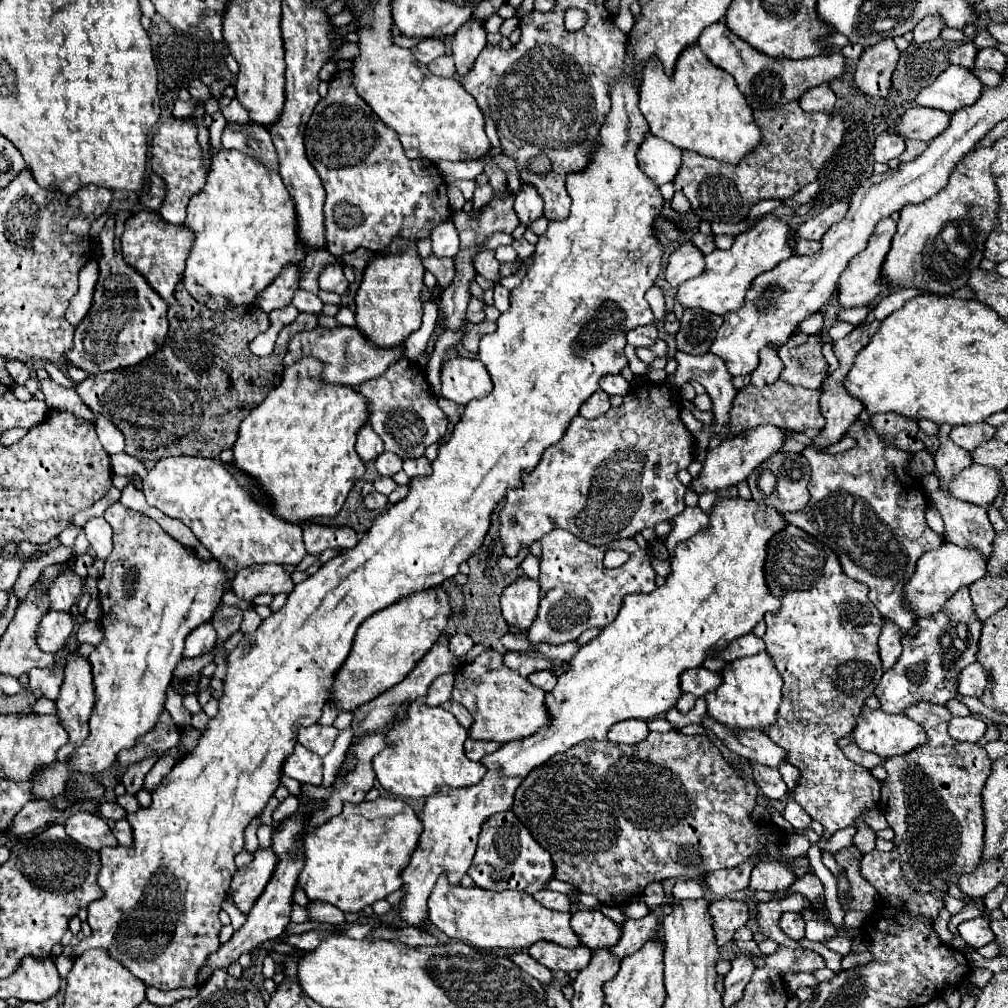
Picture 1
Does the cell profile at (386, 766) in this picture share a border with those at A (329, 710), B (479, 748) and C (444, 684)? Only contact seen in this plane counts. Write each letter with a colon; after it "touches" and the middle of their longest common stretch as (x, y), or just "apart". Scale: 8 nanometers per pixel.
A: apart
B: touches (466, 754)
C: touches (429, 705)

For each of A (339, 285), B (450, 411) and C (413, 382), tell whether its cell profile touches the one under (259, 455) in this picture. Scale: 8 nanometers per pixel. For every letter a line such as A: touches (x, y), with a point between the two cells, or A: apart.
A: apart
B: apart
C: touches (364, 401)

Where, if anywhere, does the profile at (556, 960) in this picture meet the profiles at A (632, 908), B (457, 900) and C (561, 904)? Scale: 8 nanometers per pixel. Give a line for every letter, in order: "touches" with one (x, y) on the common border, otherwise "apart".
A: apart
B: touches (553, 942)
C: apart

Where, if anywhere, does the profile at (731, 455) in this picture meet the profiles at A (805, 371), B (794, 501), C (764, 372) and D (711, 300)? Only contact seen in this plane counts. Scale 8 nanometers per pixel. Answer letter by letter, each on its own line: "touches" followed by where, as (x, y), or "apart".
A: apart
B: touches (761, 463)
C: apart
D: apart

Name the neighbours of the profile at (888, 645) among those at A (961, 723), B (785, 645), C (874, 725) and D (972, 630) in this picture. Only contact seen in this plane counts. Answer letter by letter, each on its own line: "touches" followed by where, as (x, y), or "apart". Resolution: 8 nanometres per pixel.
A: apart
B: touches (878, 646)
C: apart
D: touches (899, 655)

